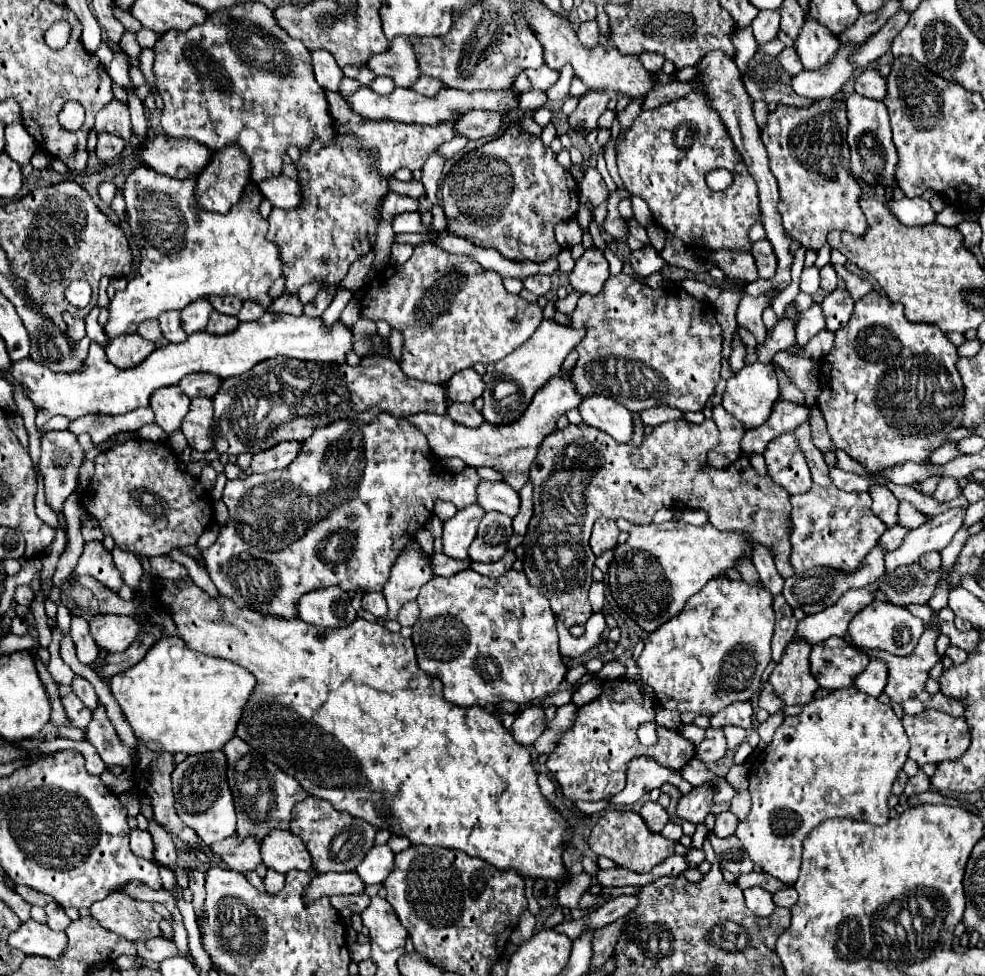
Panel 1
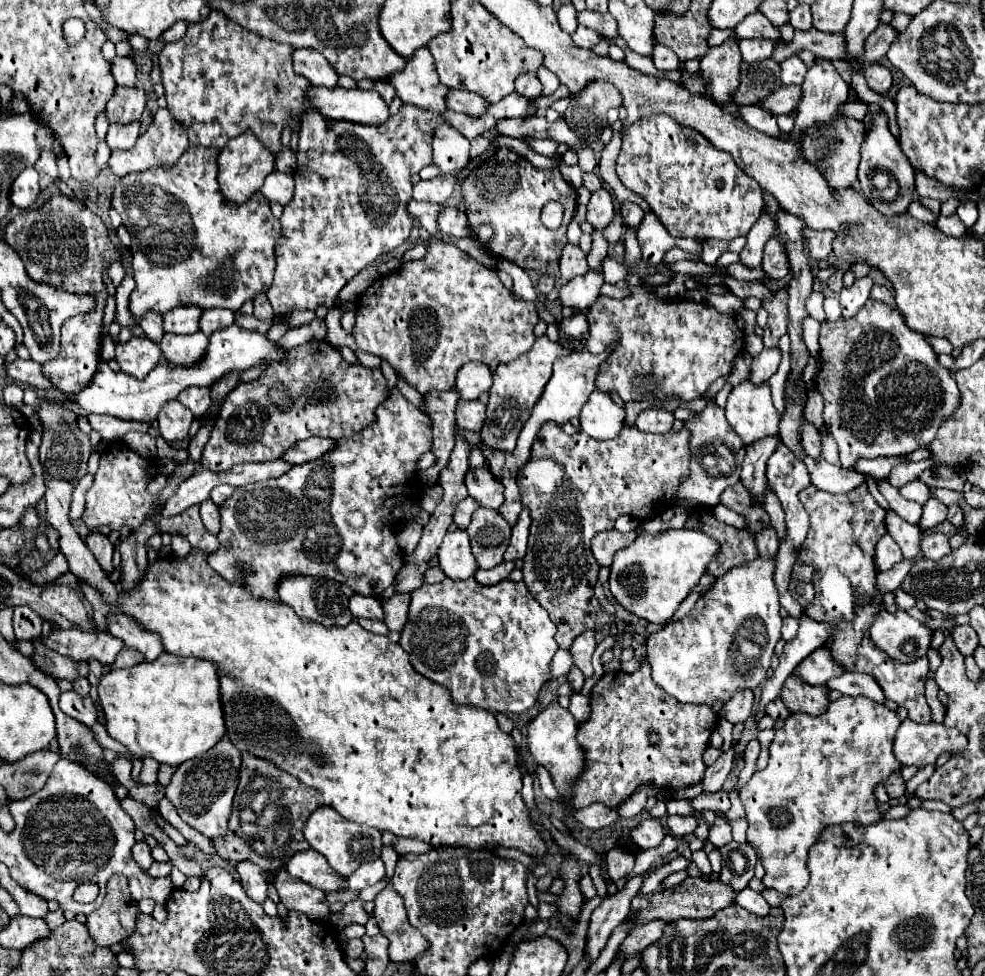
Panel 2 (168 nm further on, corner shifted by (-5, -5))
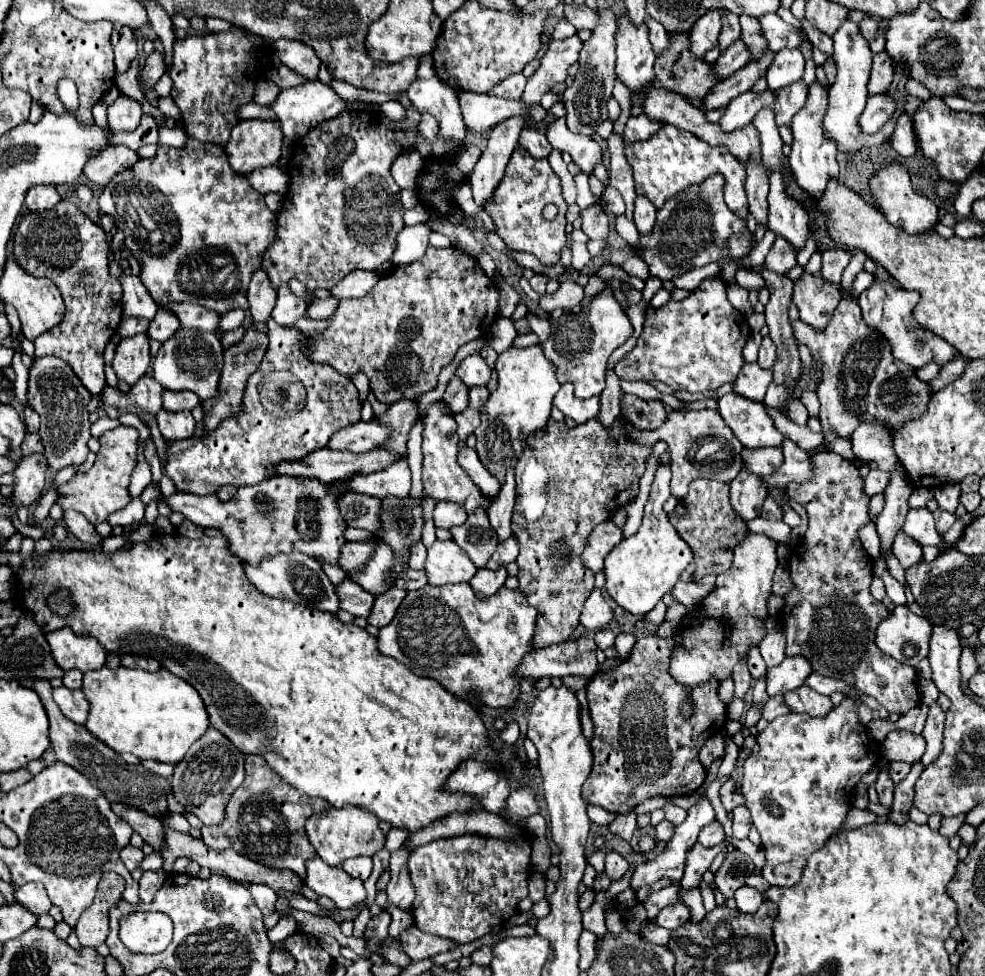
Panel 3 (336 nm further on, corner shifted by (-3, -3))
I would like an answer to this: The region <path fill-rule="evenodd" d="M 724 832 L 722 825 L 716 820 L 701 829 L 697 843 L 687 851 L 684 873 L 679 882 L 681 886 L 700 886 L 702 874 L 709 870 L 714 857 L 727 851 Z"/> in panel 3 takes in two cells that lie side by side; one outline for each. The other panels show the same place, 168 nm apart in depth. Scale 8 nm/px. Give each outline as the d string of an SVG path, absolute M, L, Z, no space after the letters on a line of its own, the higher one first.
M719 821L709 823L701 829L697 843L705 845L705 847L714 847L721 845L725 840L724 829Z
M724 842L714 847L705 847L700 843L692 845L687 851L684 873L679 884L684 888L700 886L702 874L709 870L714 857L725 851L727 845Z

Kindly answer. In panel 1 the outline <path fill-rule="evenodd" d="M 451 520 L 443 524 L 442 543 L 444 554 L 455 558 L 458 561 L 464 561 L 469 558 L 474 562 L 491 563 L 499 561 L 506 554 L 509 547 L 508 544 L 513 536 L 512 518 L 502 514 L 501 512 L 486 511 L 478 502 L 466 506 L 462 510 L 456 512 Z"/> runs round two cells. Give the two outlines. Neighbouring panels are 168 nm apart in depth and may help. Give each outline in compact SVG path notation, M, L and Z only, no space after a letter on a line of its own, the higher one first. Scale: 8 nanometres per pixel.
M478 502L456 512L451 520L443 524L442 543L444 554L464 561L469 558L468 549L477 535L477 530L486 510Z
M486 511L477 535L471 542L468 555L474 562L499 561L506 554L513 536L512 518L501 512Z

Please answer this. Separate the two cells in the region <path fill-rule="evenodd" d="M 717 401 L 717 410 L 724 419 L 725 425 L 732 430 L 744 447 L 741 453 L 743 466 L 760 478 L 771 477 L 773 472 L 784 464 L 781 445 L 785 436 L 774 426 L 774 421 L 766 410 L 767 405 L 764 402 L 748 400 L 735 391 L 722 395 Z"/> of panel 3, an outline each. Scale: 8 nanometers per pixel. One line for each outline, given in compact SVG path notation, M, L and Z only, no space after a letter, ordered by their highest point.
M735 391L717 399L718 411L744 448L781 447L783 433L774 426L764 402L751 401Z
M781 447L748 449L741 453L743 466L759 475L760 478L771 477L775 470L784 464L783 449Z

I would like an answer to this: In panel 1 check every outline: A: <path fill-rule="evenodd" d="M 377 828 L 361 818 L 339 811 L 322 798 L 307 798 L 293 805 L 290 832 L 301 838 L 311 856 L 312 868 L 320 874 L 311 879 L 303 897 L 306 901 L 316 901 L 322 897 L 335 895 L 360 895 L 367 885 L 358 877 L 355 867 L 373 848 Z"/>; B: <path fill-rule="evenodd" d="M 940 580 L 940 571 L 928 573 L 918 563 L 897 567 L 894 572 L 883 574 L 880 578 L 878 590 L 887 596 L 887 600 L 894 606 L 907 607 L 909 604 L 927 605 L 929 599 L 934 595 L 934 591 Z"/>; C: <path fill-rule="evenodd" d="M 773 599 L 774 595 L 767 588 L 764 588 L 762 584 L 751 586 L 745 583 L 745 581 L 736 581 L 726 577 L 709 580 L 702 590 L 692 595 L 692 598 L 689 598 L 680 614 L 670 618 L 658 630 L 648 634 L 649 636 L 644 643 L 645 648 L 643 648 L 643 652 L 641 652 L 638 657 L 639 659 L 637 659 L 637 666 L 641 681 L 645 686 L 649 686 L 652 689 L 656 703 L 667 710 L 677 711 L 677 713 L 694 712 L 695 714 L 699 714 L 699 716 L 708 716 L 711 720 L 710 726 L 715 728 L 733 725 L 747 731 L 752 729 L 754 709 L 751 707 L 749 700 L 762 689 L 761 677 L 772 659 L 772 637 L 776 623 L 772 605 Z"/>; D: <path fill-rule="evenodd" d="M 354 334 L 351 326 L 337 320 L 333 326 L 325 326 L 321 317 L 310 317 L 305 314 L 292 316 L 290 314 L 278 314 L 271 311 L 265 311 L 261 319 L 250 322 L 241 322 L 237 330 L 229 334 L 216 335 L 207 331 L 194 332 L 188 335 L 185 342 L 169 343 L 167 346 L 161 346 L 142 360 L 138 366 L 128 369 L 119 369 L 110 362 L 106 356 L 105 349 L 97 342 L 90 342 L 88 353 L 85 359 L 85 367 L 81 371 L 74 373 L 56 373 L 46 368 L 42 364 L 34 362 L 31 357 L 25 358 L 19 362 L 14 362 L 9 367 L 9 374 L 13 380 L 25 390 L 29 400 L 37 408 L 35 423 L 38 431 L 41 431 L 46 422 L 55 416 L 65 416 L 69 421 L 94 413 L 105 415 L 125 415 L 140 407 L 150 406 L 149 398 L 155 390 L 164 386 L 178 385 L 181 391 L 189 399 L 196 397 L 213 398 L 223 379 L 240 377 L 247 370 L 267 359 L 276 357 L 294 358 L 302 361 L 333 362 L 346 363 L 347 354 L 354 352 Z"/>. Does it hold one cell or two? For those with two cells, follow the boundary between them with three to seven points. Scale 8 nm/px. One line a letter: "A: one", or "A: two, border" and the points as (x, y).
A: two, border (354, 870), (337, 871), (320, 873)
B: one
C: two, border (748, 701), (736, 701), (710, 717)
D: two, border (222, 379), (210, 372), (191, 372), (187, 373), (178, 384)

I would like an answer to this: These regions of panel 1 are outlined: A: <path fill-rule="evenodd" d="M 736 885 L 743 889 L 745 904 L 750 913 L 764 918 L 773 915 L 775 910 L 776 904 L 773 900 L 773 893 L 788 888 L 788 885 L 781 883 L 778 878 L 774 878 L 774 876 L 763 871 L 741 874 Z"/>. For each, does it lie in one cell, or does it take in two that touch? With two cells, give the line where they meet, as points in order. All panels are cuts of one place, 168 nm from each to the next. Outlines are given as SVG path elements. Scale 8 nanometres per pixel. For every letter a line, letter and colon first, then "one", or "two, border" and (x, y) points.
A: two, border (743, 890), (751, 886), (758, 886), (772, 893)

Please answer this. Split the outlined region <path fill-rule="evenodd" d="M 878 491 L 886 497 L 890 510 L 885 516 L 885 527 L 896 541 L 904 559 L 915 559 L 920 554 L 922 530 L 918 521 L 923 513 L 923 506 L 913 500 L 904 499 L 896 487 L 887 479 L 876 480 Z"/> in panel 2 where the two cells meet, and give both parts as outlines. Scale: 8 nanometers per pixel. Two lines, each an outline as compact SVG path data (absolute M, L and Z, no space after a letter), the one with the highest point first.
M887 479L876 480L878 491L886 497L890 510L908 523L917 524L923 513L923 506L913 500L904 499L896 487Z
M888 510L885 516L885 527L890 536L896 541L904 559L915 559L920 554L922 530L918 524L908 523L894 511Z

